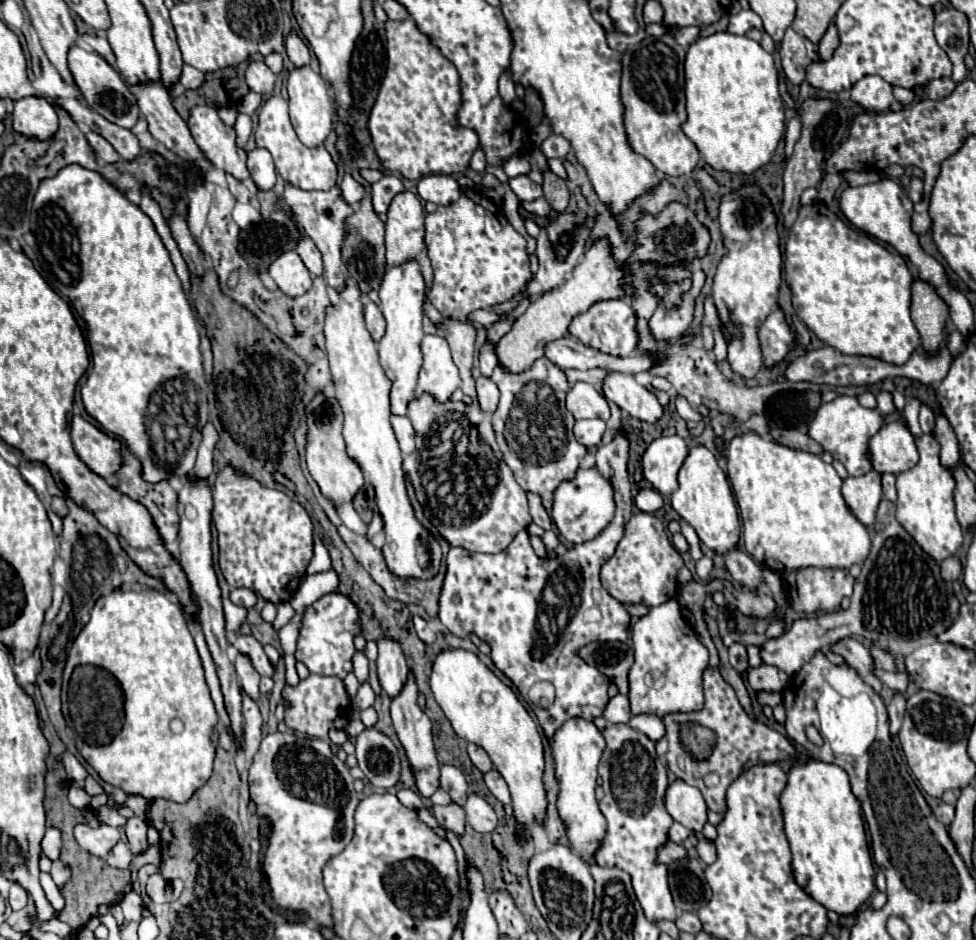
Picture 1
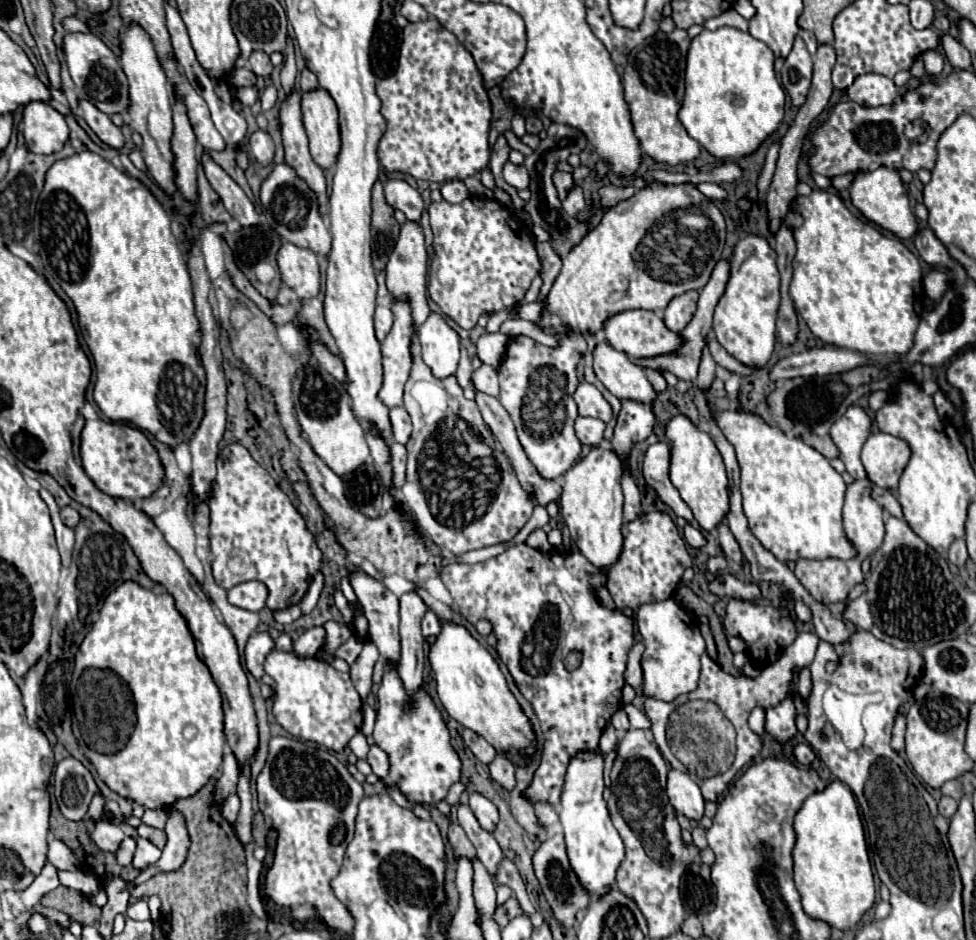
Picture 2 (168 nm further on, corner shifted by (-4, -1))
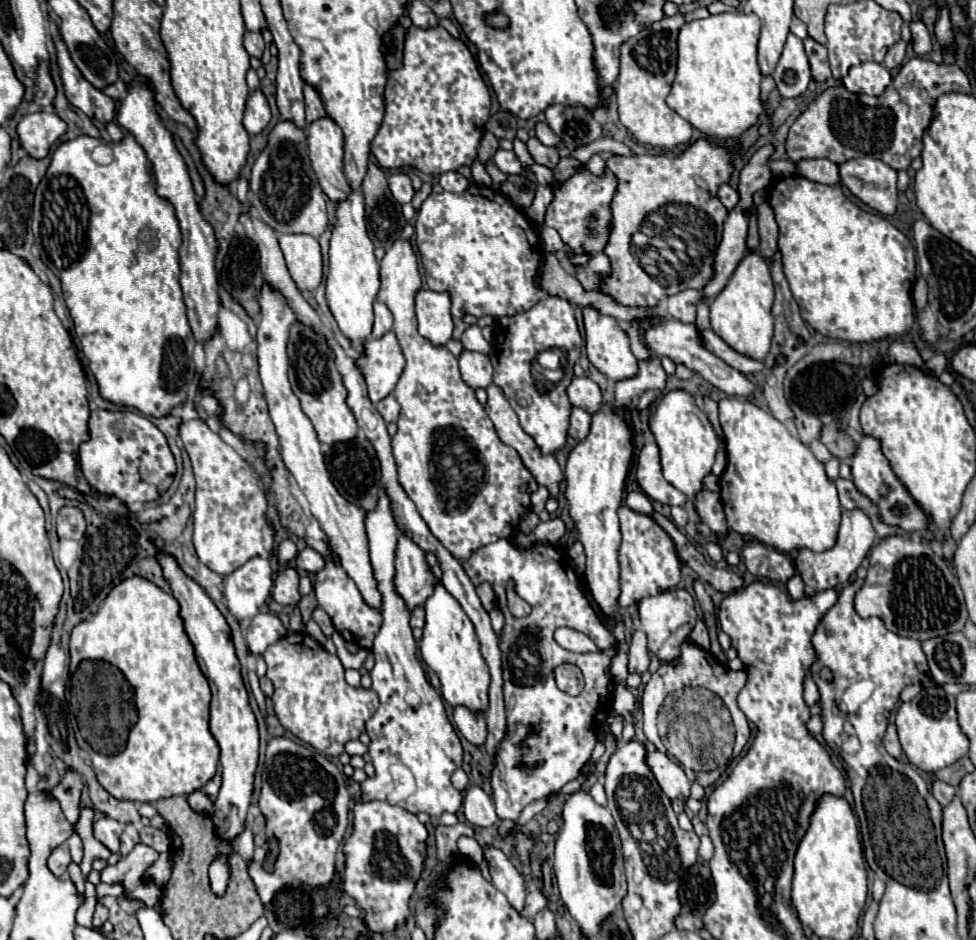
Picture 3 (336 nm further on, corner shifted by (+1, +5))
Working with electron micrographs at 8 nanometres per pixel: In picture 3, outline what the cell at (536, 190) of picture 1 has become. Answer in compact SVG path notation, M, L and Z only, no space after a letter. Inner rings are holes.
M498 148L496 154L492 156L492 160L496 162L496 166L504 172L504 174L522 174L522 166L520 166L520 160L516 158L516 154L512 150L502 150Z

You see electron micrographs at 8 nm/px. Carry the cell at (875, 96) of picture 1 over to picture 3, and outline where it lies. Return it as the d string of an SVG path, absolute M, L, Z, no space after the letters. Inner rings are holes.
M862 62L858 66L852 66L850 72L842 78L842 82L854 94L880 96L890 86L892 78L890 72L884 68L884 64Z

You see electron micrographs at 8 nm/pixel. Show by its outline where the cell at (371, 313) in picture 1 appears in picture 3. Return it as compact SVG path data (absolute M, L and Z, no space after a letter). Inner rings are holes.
M376 302L374 304L374 324L372 324L372 336L382 338L386 332L392 330L392 312L386 304Z

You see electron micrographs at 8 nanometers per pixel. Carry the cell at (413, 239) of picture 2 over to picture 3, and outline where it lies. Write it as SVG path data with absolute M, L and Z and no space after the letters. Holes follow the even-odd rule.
M406 240L394 242L380 260L380 292L378 300L384 302L394 316L394 334L406 358L404 372L394 388L394 398L400 404L398 432L392 436L392 452L398 470L398 482L406 496L414 502L418 514L440 540L440 544L456 558L468 560L478 548L492 544L500 538L510 538L520 524L520 518L530 512L530 494L538 488L534 476L520 460L520 454L506 446L490 422L484 406L478 402L474 390L460 378L458 358L446 346L434 346L420 336L414 314L414 294L422 288L418 260L412 244ZM522 486L528 486L522 490Z

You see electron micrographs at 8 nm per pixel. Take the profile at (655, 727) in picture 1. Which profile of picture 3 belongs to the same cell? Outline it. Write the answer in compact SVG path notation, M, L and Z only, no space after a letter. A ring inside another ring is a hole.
M614 684L614 690L612 690L612 706L614 710L618 710L620 714L630 714L634 710L634 704L636 704L636 698L634 694L628 690L626 684Z

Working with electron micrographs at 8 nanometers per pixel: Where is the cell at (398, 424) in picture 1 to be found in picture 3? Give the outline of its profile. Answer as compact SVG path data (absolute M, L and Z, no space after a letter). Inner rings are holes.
M392 394L386 396L384 400L380 400L376 404L376 410L384 418L384 422L396 422L398 414L400 414L400 406L398 406L398 402L396 402L396 398Z

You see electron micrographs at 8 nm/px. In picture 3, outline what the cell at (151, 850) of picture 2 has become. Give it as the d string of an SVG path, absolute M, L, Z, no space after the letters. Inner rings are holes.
M146 844L134 846L128 856L120 856L116 864L104 868L102 882L104 884L120 884L124 888L124 896L134 902L142 902L144 906L154 906L162 896L160 888L154 880L146 880L146 870L156 862L158 852Z

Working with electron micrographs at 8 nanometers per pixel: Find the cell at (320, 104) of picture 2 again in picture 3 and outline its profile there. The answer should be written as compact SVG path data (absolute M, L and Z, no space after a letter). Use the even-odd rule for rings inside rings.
M320 118L318 122L312 122L306 128L306 132L308 132L310 162L324 194L332 202L344 202L350 196L352 188L348 178L344 176L342 130L332 118Z

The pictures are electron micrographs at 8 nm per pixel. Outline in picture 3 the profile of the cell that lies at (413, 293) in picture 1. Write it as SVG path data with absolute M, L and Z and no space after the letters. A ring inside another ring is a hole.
M390 332L378 340L368 340L356 364L366 380L368 398L372 404L376 404L394 390L404 370L404 354L398 346L396 336Z

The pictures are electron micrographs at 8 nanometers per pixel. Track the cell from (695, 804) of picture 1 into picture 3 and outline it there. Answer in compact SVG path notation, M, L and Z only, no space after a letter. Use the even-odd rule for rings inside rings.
M648 752L646 754L646 764L648 768L652 770L652 774L656 776L662 792L668 796L668 798L680 798L680 800L686 800L688 794L690 794L690 780L686 778L684 770L672 762L664 752Z

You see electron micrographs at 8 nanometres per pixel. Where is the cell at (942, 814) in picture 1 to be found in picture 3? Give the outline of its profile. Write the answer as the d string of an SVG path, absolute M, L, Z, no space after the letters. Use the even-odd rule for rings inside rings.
M934 780L934 782L932 782L932 796L934 796L942 806L948 806L950 800L954 798L954 794L956 794L956 788L954 788L954 786L950 786L950 784L942 782L942 780Z

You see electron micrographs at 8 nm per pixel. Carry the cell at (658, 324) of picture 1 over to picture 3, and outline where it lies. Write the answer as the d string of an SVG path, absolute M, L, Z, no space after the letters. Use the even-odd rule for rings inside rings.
M682 290L682 294L674 294L668 298L668 312L680 322L692 324L696 320L696 304L702 292L698 290Z

